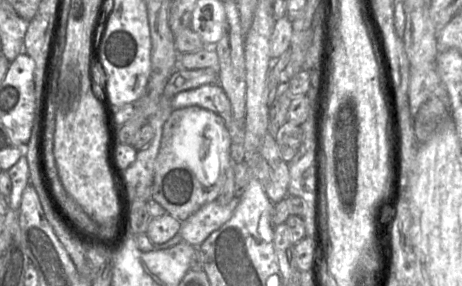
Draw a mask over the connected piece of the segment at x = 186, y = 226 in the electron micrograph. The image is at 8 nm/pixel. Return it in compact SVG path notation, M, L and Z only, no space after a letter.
M234 197L227 205L220 205L216 200L203 205L181 222L179 233L183 240L194 247L199 247L211 233L231 219L239 202L240 198Z

